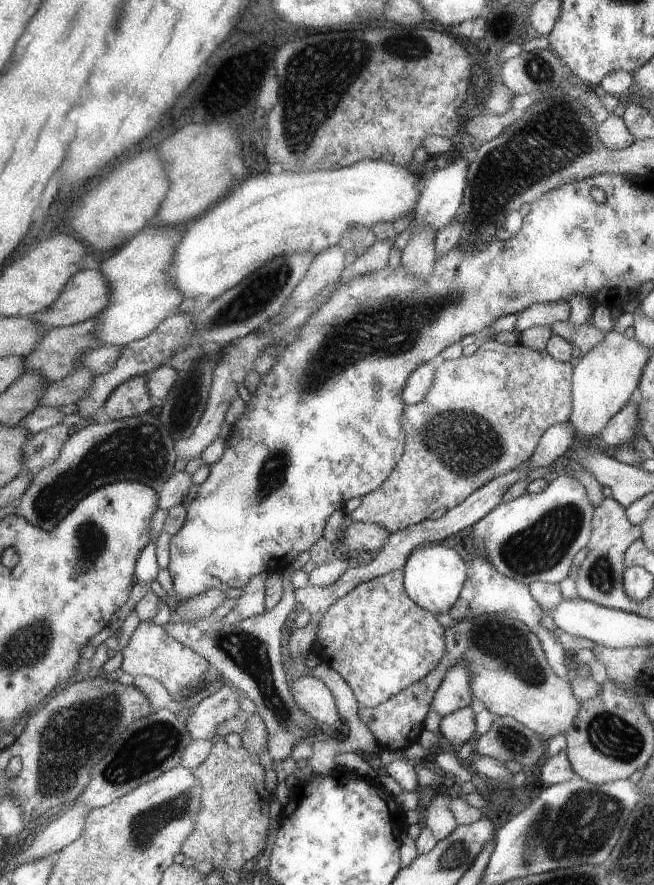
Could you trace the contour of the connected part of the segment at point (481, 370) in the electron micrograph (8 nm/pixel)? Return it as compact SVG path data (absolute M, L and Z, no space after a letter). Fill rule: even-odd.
M488 340L483 343L470 357L460 356L458 359L442 362L436 374L436 383L433 390L420 403L408 405L406 408L406 414L404 415L406 453L403 455L402 461L377 490L361 498L360 506L346 517L347 523L361 521L380 524L391 533L409 529L410 526L421 524L427 518L431 518L431 514L435 510L443 507L453 509L466 501L471 494L485 486L489 481L493 481L494 478L507 474L512 470L519 469L521 465L532 458L533 453L538 448L539 441L542 440L547 430L552 426L569 422L574 409L573 376L574 363L562 363L553 358L546 350L535 352L520 344L508 345L497 340Z

